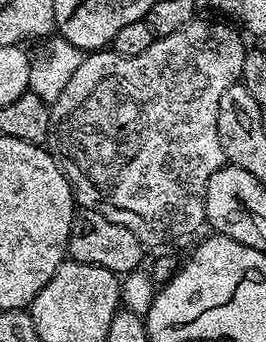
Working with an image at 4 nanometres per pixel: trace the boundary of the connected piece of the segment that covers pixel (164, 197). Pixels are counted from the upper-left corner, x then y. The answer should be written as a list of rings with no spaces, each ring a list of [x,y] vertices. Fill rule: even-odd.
[[[197,16],[186,28],[178,32],[170,32],[170,36],[156,38],[146,52],[138,52],[138,56],[122,56],[114,53],[111,48],[105,48],[89,53],[78,65],[78,70],[70,76],[66,88],[58,96],[56,102],[50,106],[50,128],[46,149],[60,166],[66,180],[72,186],[72,193],[76,199],[77,207],[86,210],[102,212],[111,222],[122,224],[138,236],[138,240],[149,247],[156,246],[159,242],[172,242],[175,238],[184,238],[192,234],[201,225],[205,225],[206,190],[210,176],[218,172],[226,164],[222,152],[222,140],[218,140],[218,104],[226,92],[226,88],[237,85],[244,72],[244,56],[246,47],[240,39],[241,31],[227,21],[203,22],[203,17]]]

